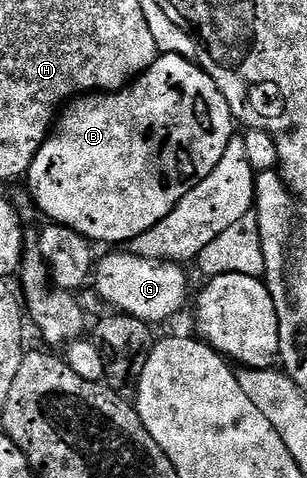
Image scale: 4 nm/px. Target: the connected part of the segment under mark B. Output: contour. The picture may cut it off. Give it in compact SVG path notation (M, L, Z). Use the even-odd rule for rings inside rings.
M160 54L155 64L127 88L115 92L81 94L71 99L55 119L48 139L34 156L26 175L26 183L28 182L29 188L32 189L32 198L36 201L37 208L55 225L70 228L93 244L99 242L130 244L135 238L142 236L142 232L154 228L158 220L170 216L170 212L180 203L182 196L186 196L199 182L206 180L210 172L214 172L218 160L222 160L222 152L226 152L226 144L230 144L230 140L234 137L232 126L234 127L234 119L230 112L230 104L226 104L226 96L218 92L218 84L214 84L212 77L193 59L184 58L180 54Z

